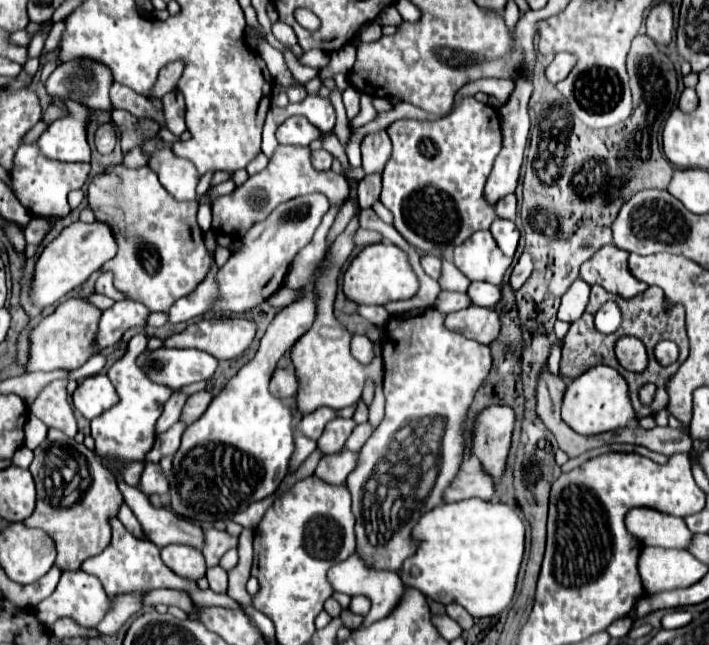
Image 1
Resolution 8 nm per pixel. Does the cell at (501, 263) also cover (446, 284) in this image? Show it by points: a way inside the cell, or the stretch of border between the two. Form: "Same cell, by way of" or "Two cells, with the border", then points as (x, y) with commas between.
Two cells, with the border (452, 256), (454, 259), (455, 266), (457, 266), (457, 268), (463, 274), (465, 274), (465, 276), (469, 278), (469, 280), (471, 281)

